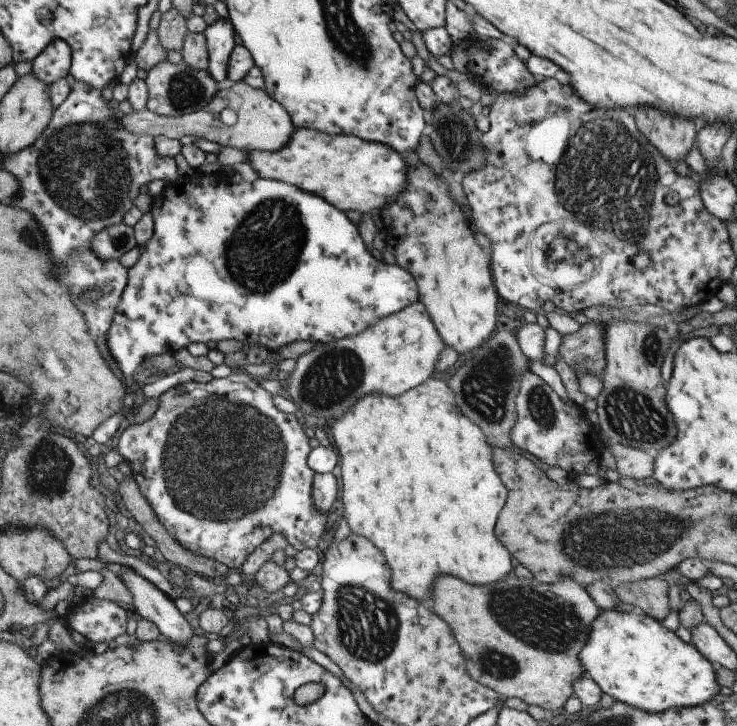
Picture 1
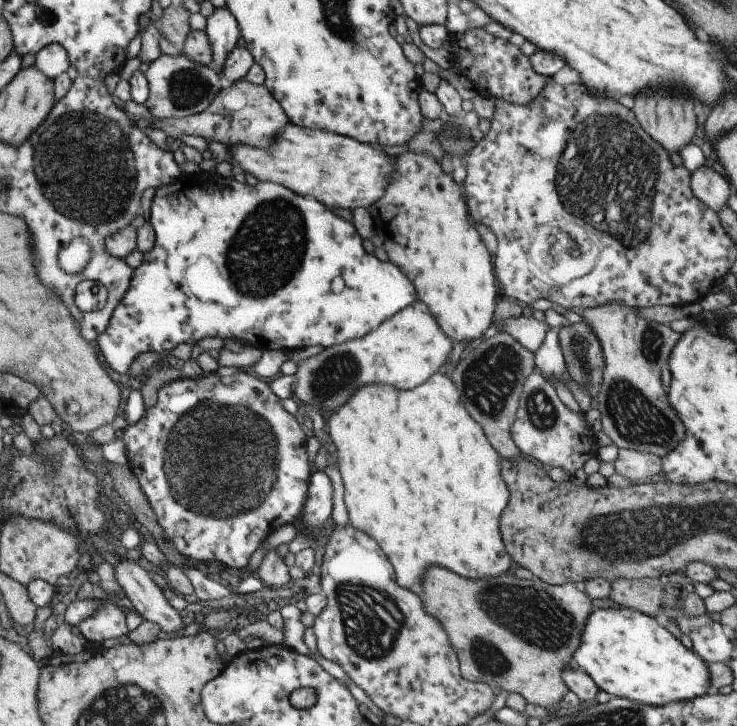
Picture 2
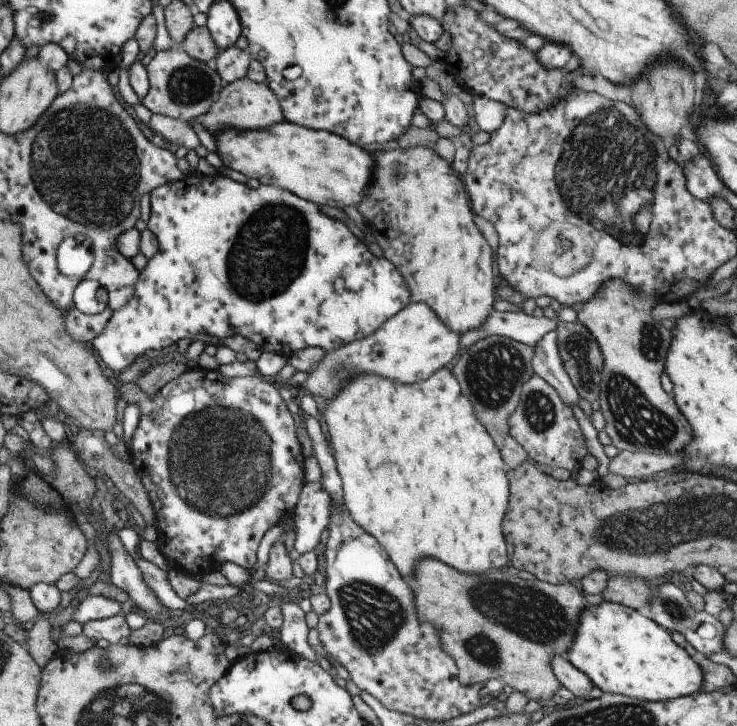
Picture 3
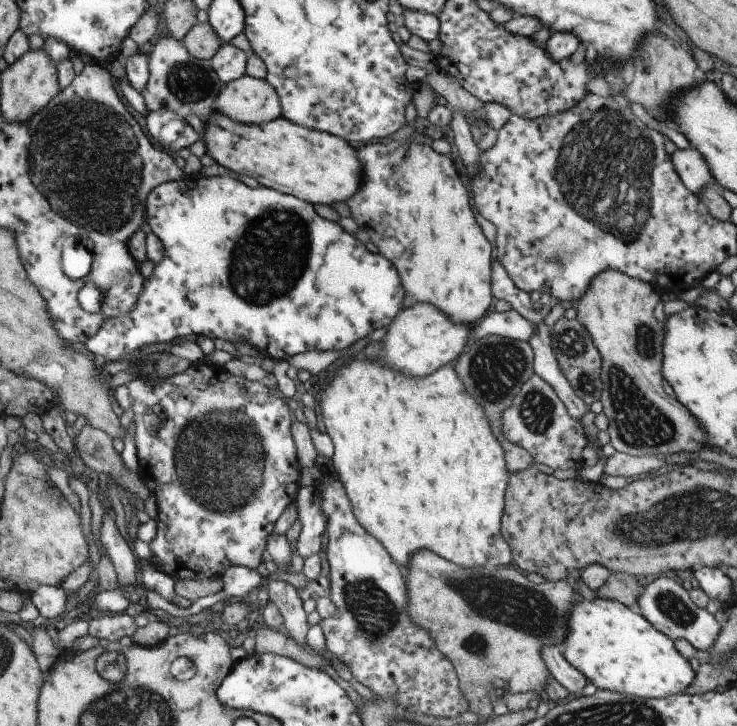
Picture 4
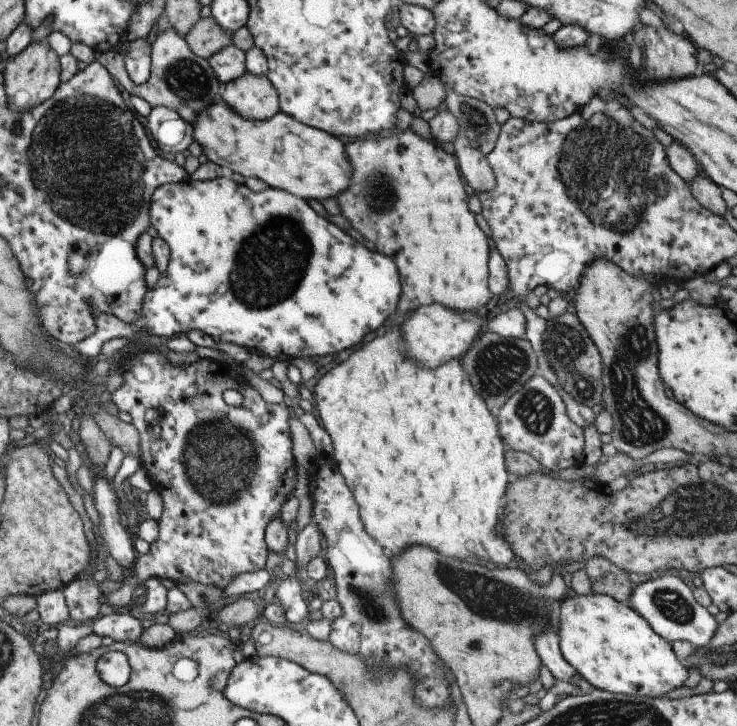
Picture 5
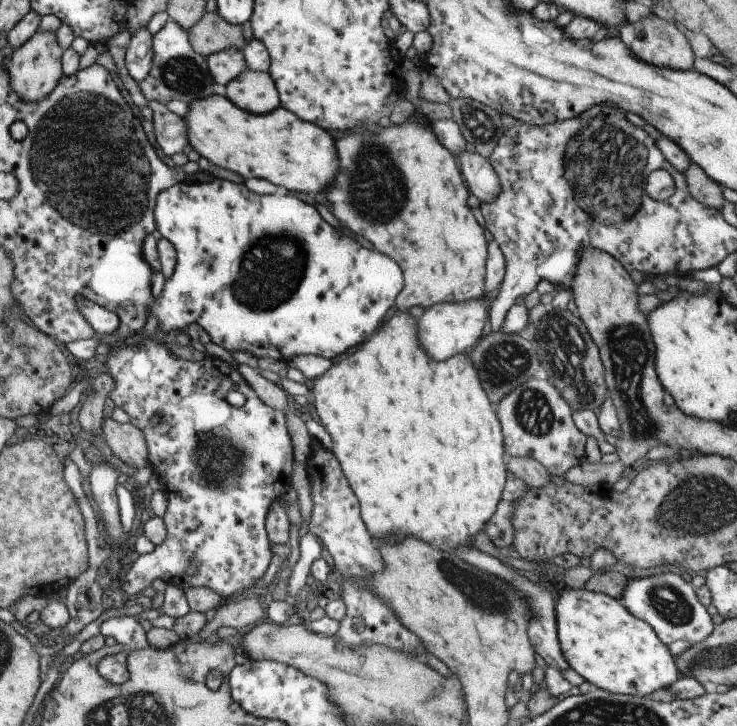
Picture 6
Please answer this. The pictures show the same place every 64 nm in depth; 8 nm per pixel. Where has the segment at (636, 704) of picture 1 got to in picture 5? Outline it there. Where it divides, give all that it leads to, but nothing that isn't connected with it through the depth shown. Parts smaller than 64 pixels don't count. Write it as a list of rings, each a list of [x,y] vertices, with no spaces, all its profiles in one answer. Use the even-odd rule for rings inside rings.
[[[571,592],[560,602],[558,631],[562,656],[578,674],[596,689],[614,694],[636,695],[637,697],[660,697],[674,688],[682,687],[689,670],[678,660],[672,645],[657,632],[627,603],[617,601],[606,594],[578,596]]]

